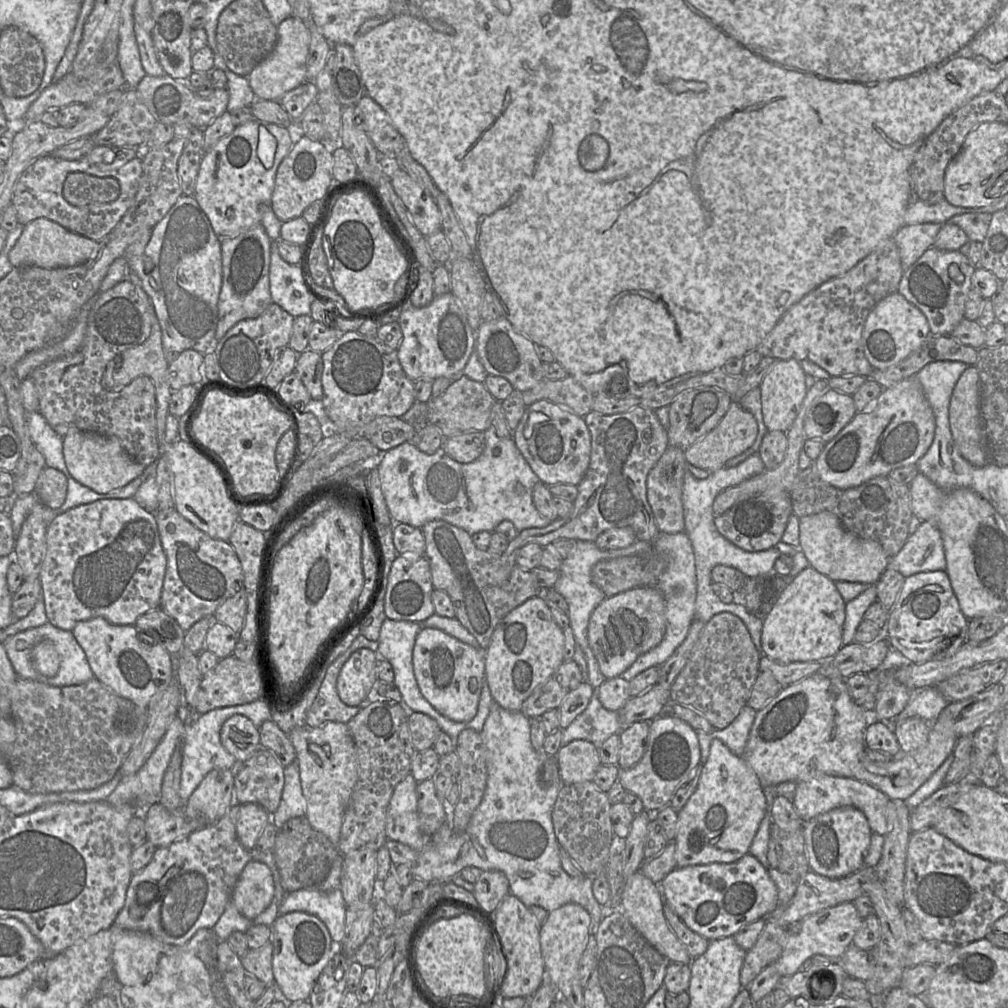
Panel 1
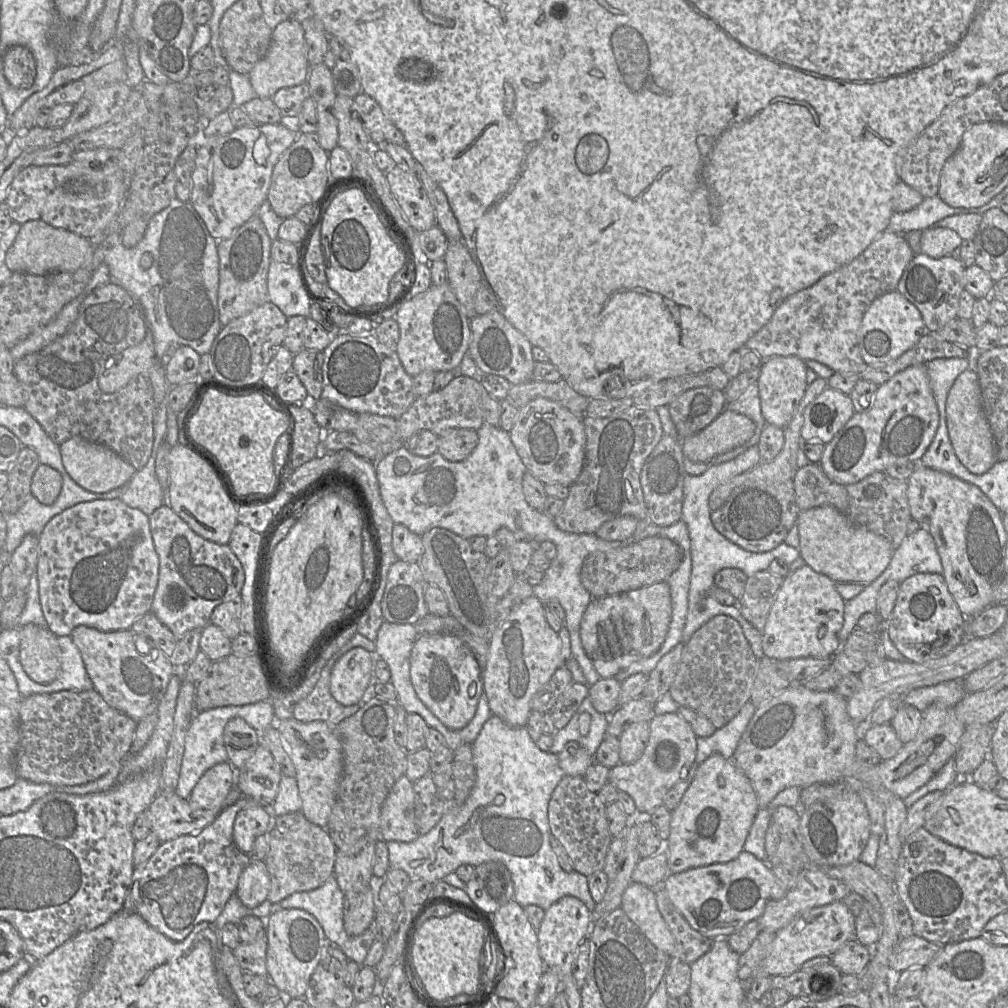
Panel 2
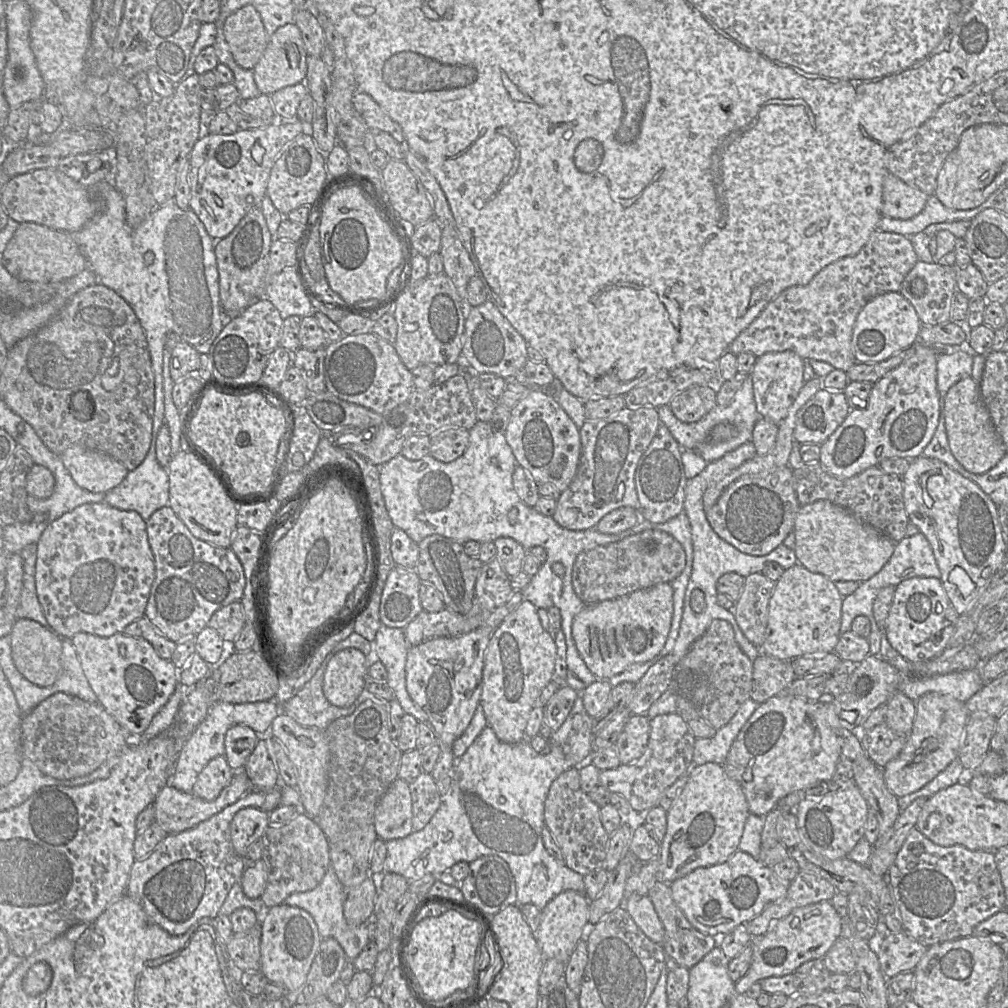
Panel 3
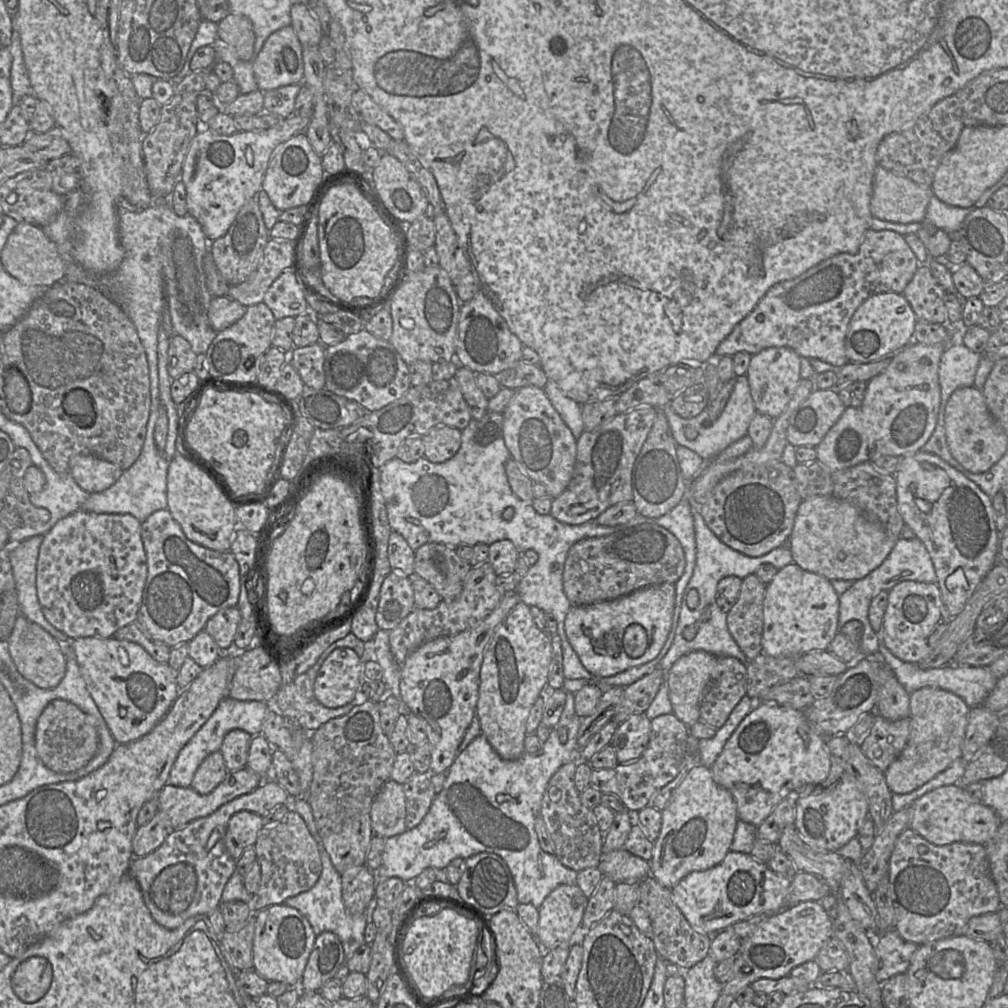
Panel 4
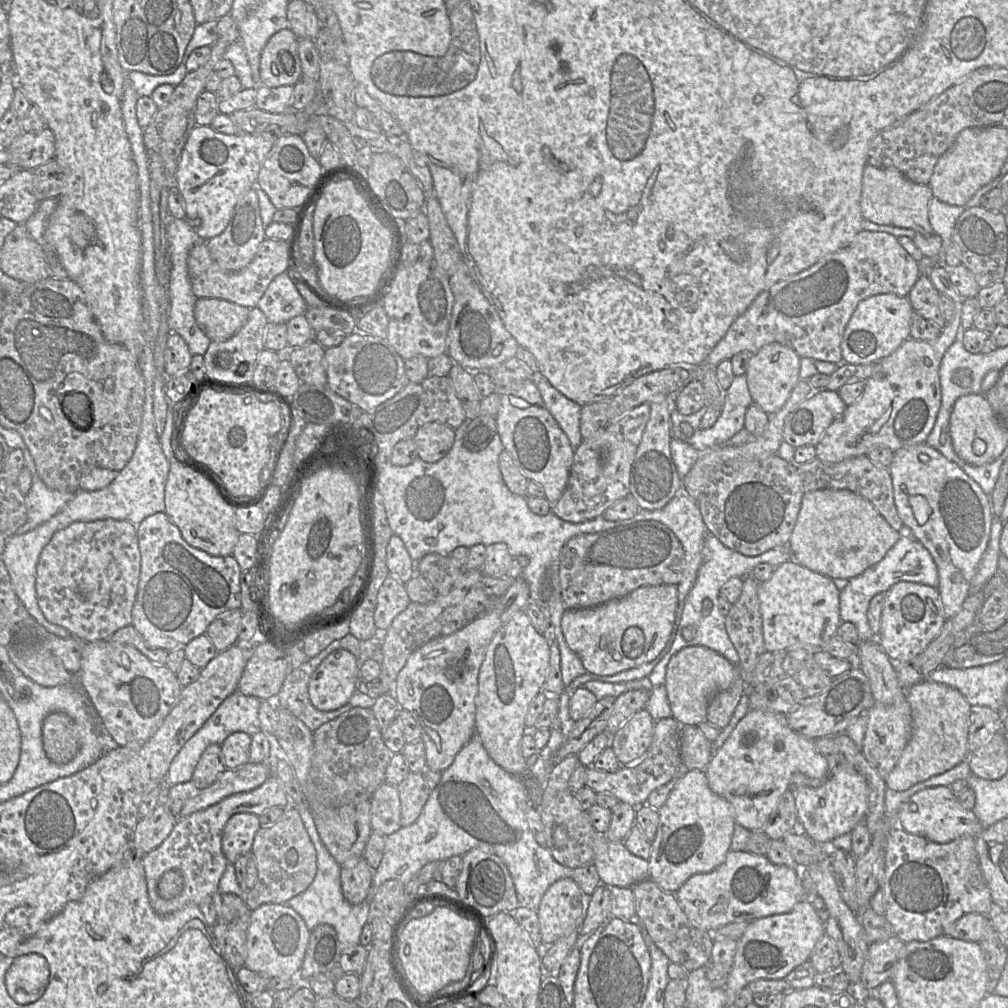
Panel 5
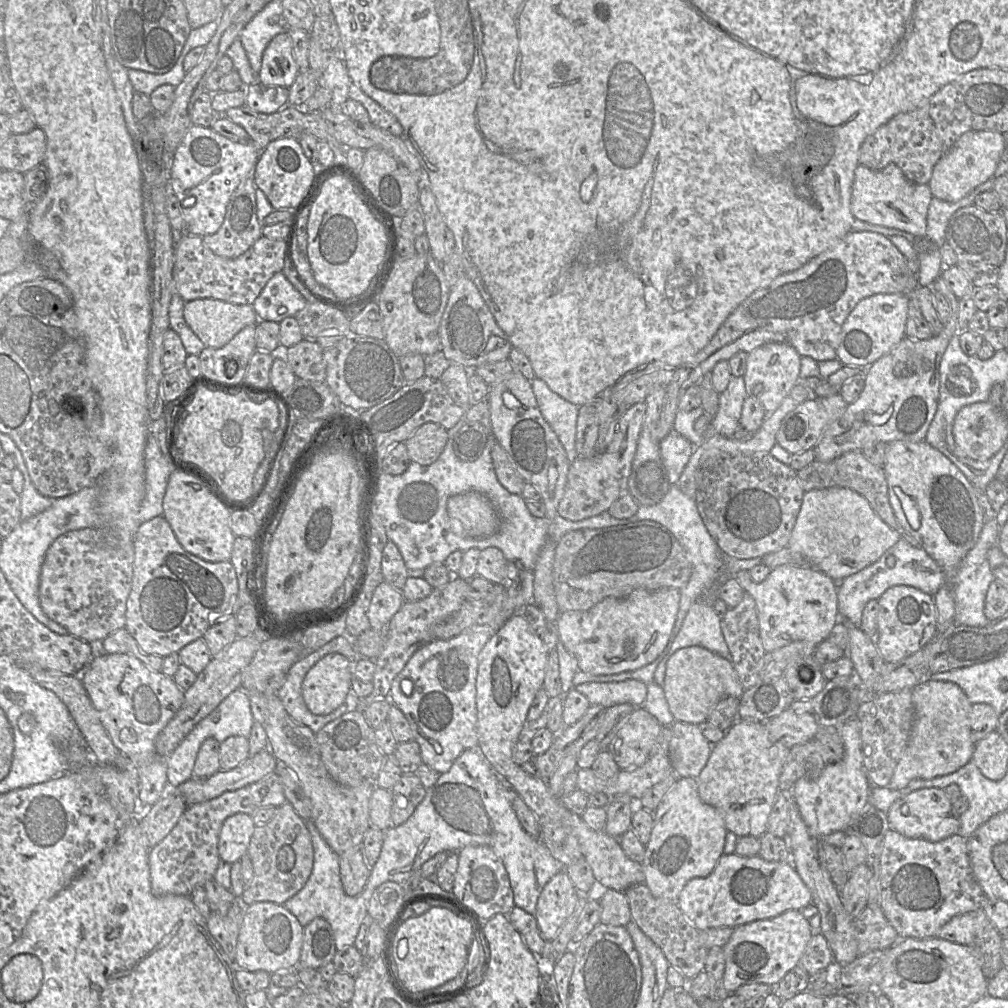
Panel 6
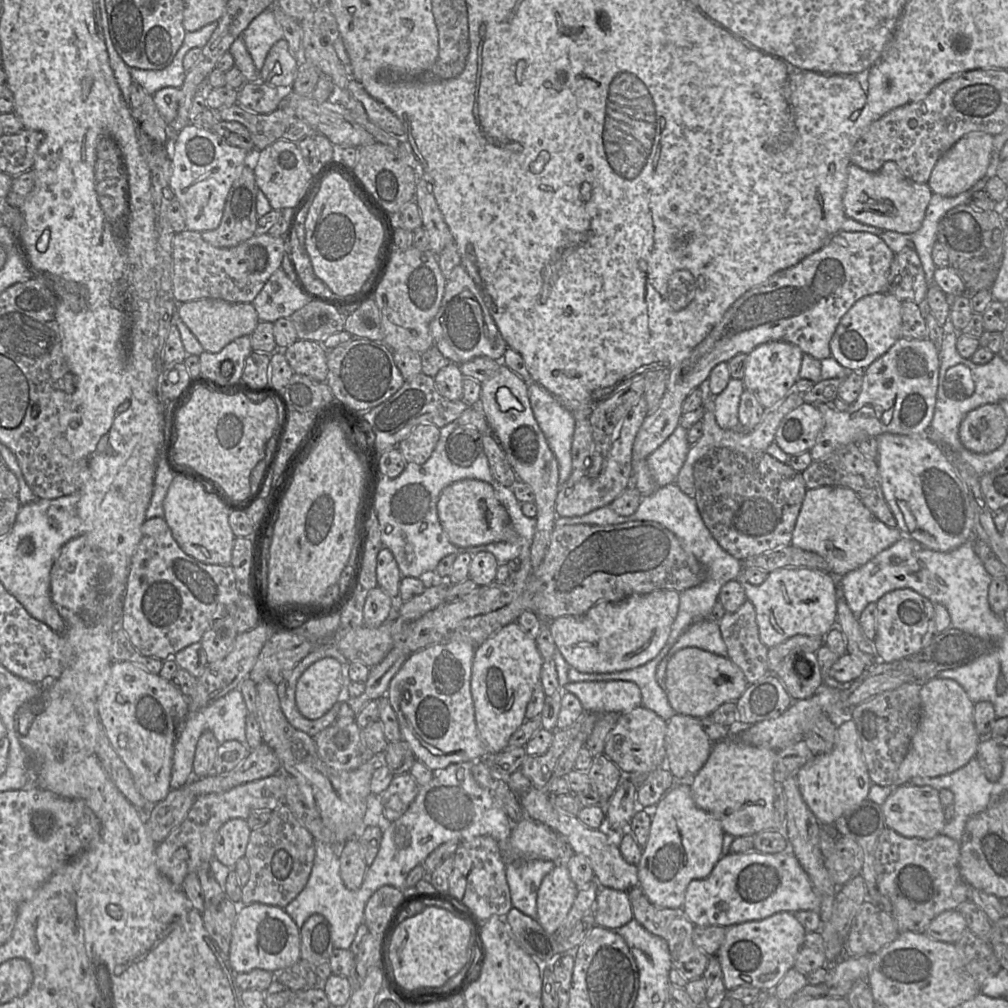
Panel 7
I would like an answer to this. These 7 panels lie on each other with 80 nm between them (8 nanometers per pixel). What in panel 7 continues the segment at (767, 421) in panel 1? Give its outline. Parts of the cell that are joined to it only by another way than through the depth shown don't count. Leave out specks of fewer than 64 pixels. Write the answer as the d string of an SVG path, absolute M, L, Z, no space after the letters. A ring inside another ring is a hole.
M770 341L758 345L746 357L742 378L744 388L753 393L765 409L773 408L794 389L794 384L799 379L803 355L798 346L785 341Z

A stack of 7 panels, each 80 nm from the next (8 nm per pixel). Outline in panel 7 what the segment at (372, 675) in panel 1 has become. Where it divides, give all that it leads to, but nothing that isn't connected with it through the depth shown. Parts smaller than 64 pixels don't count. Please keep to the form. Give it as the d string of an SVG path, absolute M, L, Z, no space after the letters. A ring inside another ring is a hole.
M326 657L304 671L296 686L296 705L309 720L324 716L338 701L343 687L343 667L335 658Z

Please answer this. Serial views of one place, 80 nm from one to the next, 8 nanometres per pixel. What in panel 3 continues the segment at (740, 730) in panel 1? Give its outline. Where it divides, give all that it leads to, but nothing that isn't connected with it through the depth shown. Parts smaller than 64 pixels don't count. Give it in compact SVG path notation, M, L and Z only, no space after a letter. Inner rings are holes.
M749 698L741 705L732 719L716 731L713 737L696 738L693 754L694 763L702 765L712 762L723 765L734 740L758 705Z

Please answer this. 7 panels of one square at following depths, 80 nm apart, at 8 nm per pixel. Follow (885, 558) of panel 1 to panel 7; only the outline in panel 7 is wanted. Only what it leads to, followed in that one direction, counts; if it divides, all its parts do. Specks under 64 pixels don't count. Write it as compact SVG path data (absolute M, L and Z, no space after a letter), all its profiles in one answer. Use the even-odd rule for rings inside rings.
M822 486L807 489L792 532L791 545L804 551L814 552L823 557L830 566L831 575L841 578L846 573L859 568L901 539L903 534L878 520L850 488L842 486Z

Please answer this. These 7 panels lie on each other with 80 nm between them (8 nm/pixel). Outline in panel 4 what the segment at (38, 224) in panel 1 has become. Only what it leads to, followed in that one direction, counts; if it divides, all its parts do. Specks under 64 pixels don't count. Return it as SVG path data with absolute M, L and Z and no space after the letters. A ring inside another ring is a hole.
M20 222L8 236L1 253L4 269L21 283L30 286L51 286L64 279L65 261L57 245L50 240L43 228L27 222Z

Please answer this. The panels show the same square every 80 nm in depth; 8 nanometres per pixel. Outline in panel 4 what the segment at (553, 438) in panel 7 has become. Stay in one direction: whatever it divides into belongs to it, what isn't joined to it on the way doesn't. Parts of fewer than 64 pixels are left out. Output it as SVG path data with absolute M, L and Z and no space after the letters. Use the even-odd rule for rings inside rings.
M548 379L543 388L555 410L578 440L584 431L582 405L565 396L555 381Z

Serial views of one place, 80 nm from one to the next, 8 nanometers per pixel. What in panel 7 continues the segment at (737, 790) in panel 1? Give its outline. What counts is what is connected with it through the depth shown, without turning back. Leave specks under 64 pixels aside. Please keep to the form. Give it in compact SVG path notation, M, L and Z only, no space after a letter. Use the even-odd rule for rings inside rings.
M676 782L651 810L649 838L637 864L639 886L649 901L660 907L682 908L688 884L694 879L703 879L709 876L722 856L724 834L721 822L714 815L695 804L689 782Z

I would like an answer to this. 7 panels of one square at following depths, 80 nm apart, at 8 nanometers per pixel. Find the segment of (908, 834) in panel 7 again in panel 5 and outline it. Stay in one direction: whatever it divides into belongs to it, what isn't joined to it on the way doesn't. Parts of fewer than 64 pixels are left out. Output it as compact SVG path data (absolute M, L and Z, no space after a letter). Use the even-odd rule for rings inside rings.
M948 786L921 790L903 803L895 816L898 827L932 842L945 844L964 836L977 837L983 826L972 810L965 809Z

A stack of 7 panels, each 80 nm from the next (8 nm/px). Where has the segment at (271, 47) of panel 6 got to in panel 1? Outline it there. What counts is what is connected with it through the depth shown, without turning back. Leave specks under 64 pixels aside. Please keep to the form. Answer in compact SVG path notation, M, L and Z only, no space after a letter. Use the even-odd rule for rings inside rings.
M294 16L277 26L277 42L272 52L246 77L256 99L279 101L287 92L307 81L307 59L311 31L307 21Z

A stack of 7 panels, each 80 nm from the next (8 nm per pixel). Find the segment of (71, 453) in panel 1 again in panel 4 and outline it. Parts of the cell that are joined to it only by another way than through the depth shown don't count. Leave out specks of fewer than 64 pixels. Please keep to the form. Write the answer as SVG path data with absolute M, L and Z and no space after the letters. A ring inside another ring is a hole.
M75 455L69 461L69 473L87 493L98 493L112 486L122 475L122 469L93 455Z

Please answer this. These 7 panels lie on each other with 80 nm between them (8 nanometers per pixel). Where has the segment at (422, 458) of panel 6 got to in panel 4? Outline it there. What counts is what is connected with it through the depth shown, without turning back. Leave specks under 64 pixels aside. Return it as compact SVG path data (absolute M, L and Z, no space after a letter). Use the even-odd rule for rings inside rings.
M438 425L422 436L424 457L433 463L442 463L452 458L461 446L461 430Z

